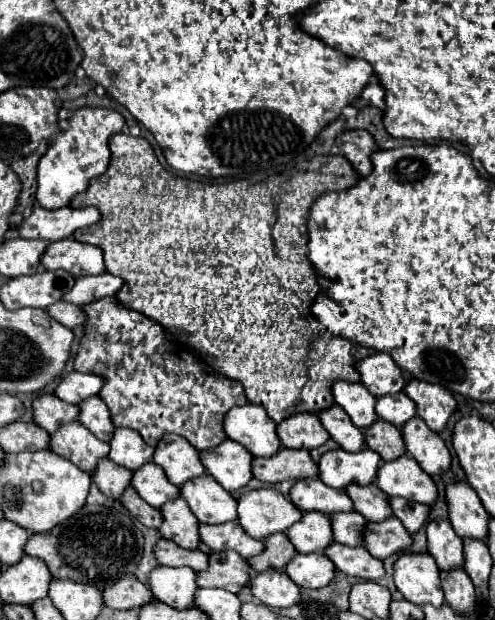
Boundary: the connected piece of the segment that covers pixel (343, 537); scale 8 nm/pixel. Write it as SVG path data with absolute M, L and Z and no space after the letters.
M341 511L329 515L331 527L333 527L333 539L341 545L357 547L363 543L363 527L365 519L355 511Z

